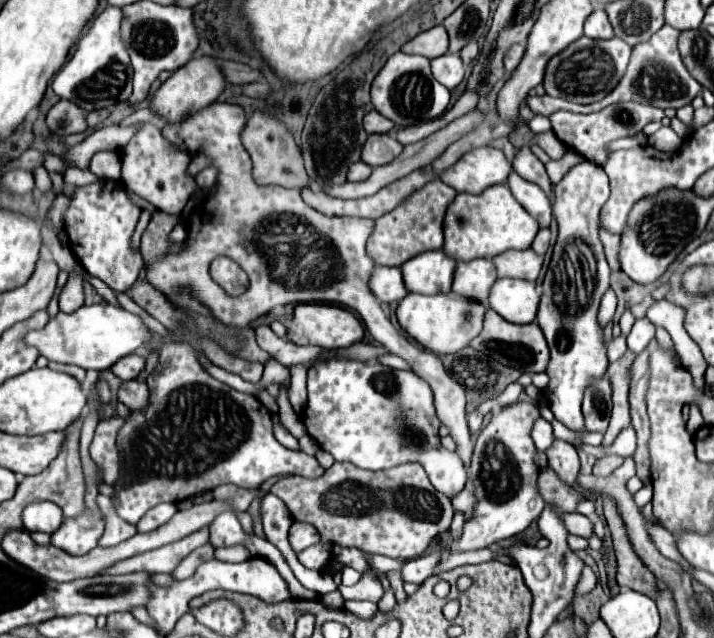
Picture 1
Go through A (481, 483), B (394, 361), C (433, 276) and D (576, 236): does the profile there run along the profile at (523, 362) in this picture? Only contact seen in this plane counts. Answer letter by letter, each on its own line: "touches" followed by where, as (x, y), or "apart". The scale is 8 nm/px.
A: apart
B: apart
C: apart
D: touches (546, 343)

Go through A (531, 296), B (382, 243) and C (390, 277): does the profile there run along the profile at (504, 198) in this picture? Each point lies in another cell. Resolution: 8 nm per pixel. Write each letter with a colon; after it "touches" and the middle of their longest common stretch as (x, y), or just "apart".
A: apart
B: touches (443, 220)
C: apart

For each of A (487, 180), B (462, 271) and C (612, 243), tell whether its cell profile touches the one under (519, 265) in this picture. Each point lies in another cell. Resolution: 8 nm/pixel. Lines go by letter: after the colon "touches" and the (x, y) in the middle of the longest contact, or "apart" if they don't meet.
A: apart
B: touches (495, 268)
C: apart

